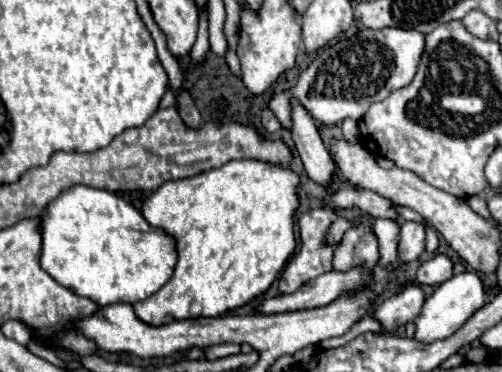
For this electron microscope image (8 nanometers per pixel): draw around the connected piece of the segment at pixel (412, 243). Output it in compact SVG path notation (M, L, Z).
M402 222L398 258L402 262L414 262L424 252L428 222Z

